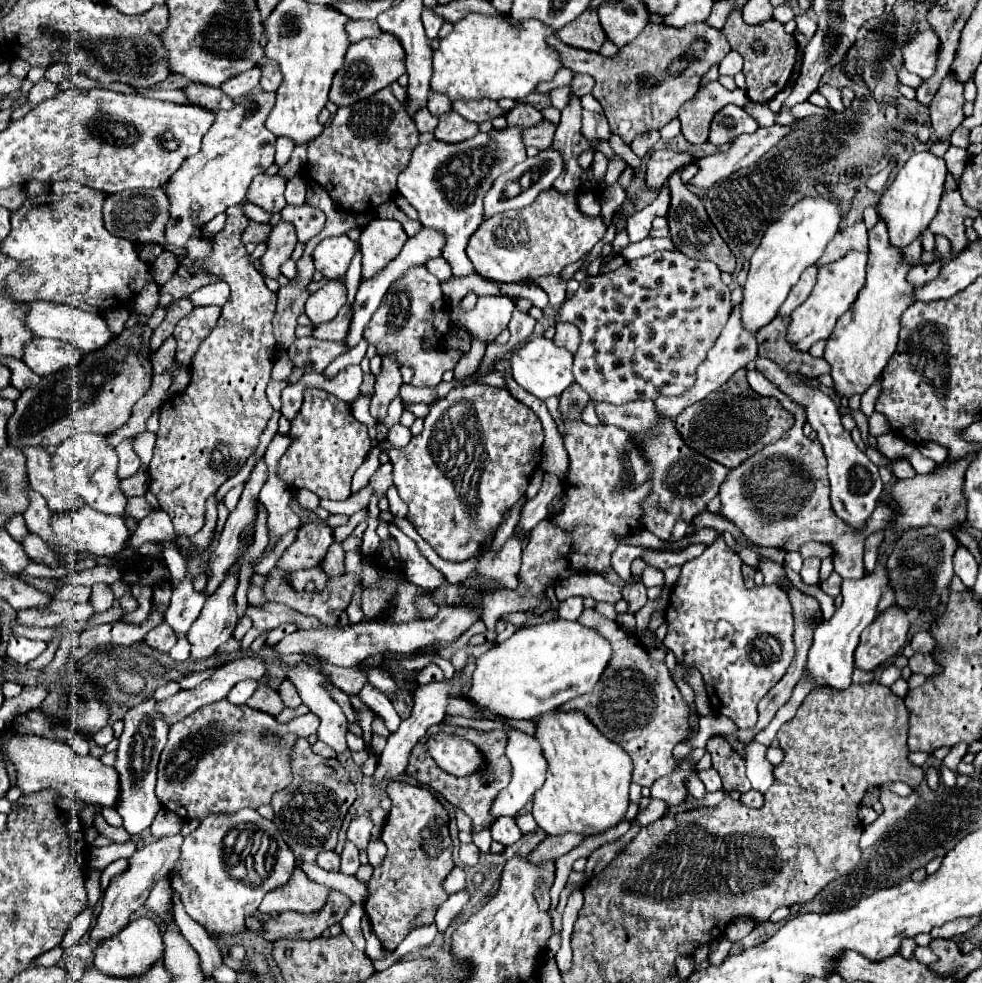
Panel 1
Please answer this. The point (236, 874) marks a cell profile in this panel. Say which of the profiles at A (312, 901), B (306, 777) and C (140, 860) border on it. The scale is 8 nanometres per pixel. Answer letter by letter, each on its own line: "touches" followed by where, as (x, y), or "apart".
A: touches (276, 888)
B: touches (285, 841)
C: touches (178, 858)

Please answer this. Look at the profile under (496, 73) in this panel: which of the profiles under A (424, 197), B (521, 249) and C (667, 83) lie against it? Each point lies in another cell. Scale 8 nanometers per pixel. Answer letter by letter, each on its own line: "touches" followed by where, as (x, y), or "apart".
A: apart
B: apart
C: touches (555, 49)

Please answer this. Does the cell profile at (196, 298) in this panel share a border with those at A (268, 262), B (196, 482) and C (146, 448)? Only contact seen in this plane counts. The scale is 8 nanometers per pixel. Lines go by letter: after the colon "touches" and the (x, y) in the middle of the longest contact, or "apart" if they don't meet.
A: apart
B: touches (229, 292)
C: apart

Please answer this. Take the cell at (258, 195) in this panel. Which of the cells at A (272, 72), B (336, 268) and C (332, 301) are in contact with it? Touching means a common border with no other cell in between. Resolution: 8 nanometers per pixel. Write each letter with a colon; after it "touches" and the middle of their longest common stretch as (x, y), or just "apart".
A: apart
B: apart
C: apart

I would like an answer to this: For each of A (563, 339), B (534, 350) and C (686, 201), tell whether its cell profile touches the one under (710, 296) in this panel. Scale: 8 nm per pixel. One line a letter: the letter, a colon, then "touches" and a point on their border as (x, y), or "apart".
A: touches (577, 328)
B: touches (572, 368)
C: touches (698, 260)

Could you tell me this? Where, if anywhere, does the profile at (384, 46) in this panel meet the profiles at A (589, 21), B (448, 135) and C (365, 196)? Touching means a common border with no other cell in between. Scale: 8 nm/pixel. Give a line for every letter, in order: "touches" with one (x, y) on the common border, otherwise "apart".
A: apart
B: apart
C: touches (364, 98)

